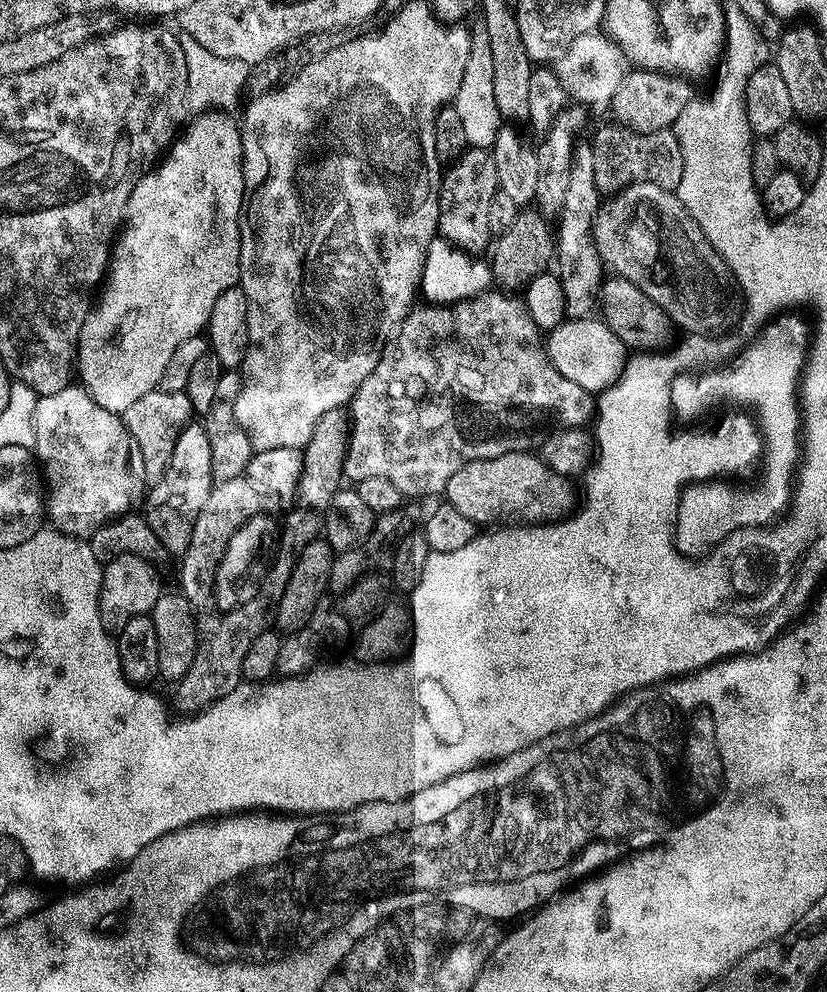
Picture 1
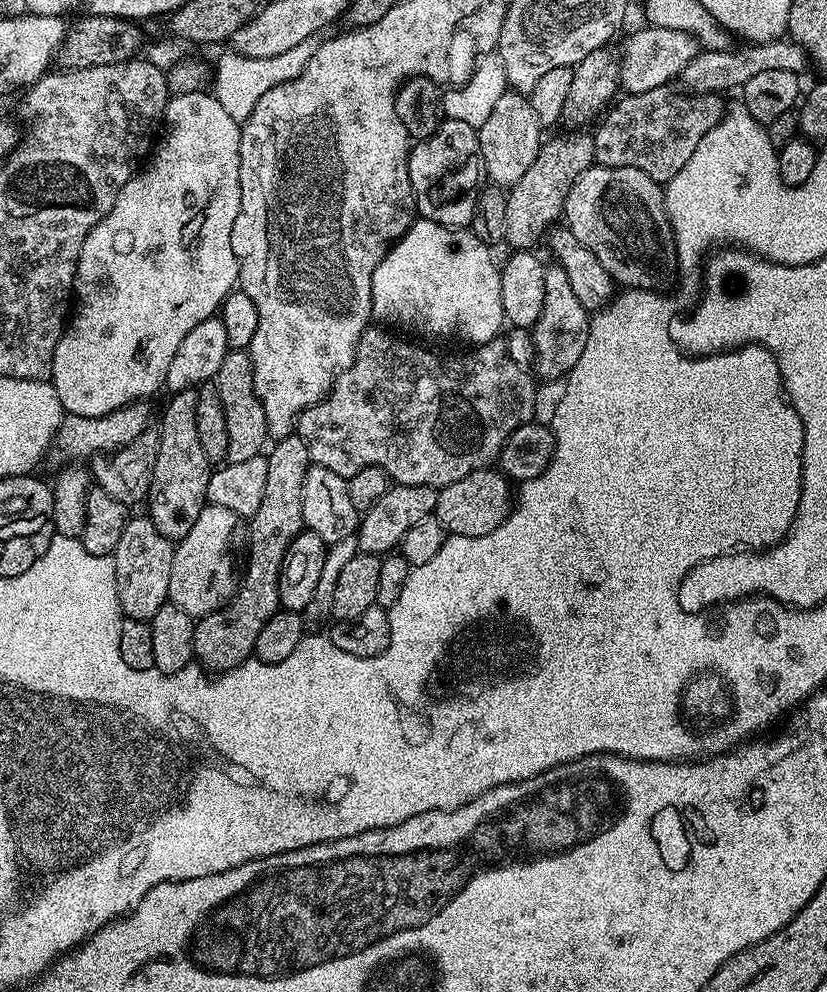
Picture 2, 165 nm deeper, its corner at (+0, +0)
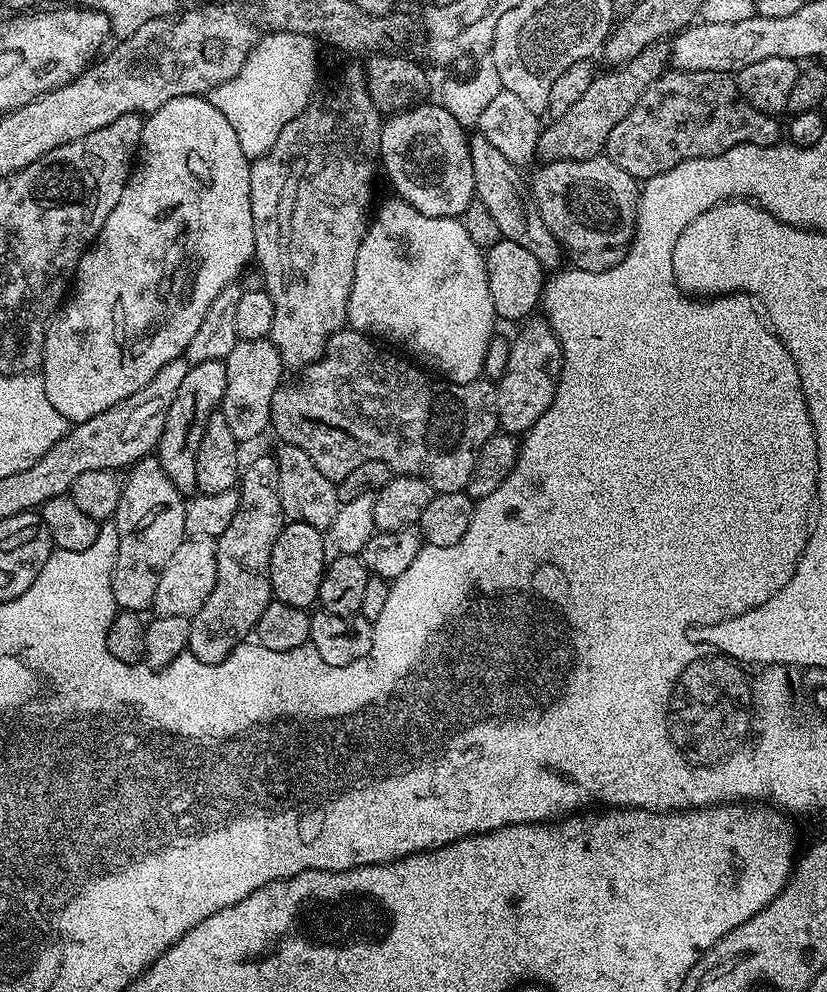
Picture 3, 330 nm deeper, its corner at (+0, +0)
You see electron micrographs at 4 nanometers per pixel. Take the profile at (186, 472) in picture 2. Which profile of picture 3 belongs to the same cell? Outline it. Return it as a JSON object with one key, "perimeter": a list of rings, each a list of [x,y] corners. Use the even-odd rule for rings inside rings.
{"perimeter":[[[222,360],[198,362],[189,367],[186,379],[182,381],[177,396],[166,414],[166,426],[158,445],[158,459],[166,478],[183,494],[196,492],[194,478],[194,458],[198,458],[198,442],[204,437],[204,427],[208,419],[219,409],[226,394],[226,366]]]}

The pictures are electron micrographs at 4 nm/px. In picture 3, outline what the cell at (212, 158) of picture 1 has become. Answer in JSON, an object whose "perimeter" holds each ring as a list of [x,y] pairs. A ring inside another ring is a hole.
{"perimeter":[[[183,96],[166,102],[158,111],[151,113],[144,120],[144,129],[138,149],[139,160],[133,167],[126,186],[122,190],[122,198],[114,205],[114,210],[102,222],[102,230],[92,241],[84,257],[76,263],[76,275],[70,288],[70,295],[61,303],[57,313],[48,322],[48,333],[44,335],[44,362],[42,379],[46,386],[46,398],[50,398],[62,418],[73,425],[94,418],[94,414],[102,414],[102,410],[110,410],[118,402],[130,398],[130,394],[138,394],[162,366],[171,360],[179,360],[190,346],[190,338],[202,326],[202,318],[206,318],[206,310],[210,310],[210,302],[226,290],[228,284],[235,284],[241,278],[240,271],[249,263],[253,263],[256,254],[254,238],[254,214],[250,202],[250,158],[242,154],[242,145],[238,142],[238,134],[234,134],[234,126],[222,118],[222,110],[212,104],[211,99],[204,96]]]}

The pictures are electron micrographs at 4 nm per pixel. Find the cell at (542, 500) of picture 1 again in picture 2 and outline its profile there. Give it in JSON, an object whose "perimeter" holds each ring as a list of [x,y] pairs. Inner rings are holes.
{"perimeter":[[[495,467],[479,468],[458,482],[450,482],[436,493],[435,515],[445,533],[478,538],[498,530],[514,507],[514,488],[507,476]]]}

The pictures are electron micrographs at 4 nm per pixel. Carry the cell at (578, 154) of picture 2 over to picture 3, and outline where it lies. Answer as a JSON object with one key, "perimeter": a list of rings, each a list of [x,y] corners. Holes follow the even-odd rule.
{"perimeter":[[[663,43],[652,44],[646,50],[642,50],[642,54],[638,54],[638,58],[630,58],[628,64],[621,64],[615,70],[604,70],[601,74],[593,75],[590,87],[582,94],[582,98],[578,98],[578,102],[574,102],[574,106],[570,106],[570,110],[566,110],[566,114],[555,117],[551,121],[552,125],[545,127],[538,138],[538,146],[536,147],[536,156],[541,161],[550,160],[588,160],[591,156],[598,156],[604,152],[604,143],[610,138],[610,130],[614,130],[614,126],[618,126],[618,122],[622,122],[622,118],[626,118],[626,114],[630,114],[630,110],[634,110],[634,102],[638,102],[638,98],[642,98],[642,94],[646,94],[646,90],[653,84],[659,76],[663,76],[670,64],[670,52]]]}

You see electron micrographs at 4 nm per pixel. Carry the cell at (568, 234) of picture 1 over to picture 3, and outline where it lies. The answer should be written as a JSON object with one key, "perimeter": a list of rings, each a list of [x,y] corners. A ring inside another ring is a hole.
{"perimeter":[[[532,318],[523,325],[516,340],[511,341],[508,361],[502,378],[495,385],[496,422],[505,433],[526,434],[546,414],[554,402],[556,389],[560,386],[560,371],[564,365],[564,351],[560,348],[560,339],[552,333],[547,319]]]}

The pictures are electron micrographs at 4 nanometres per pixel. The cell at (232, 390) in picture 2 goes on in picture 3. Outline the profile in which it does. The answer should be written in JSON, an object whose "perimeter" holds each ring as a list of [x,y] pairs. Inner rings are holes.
{"perimeter":[[[271,339],[237,340],[234,350],[223,361],[226,366],[226,394],[222,398],[219,411],[224,413],[234,438],[241,442],[256,440],[269,431],[270,402],[285,379],[286,369],[280,352],[273,346]]]}

